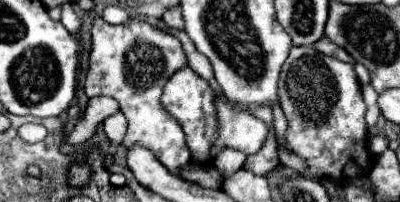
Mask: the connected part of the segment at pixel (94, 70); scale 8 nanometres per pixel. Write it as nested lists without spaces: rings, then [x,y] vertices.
[[[97,17],[91,33],[93,51],[85,81],[87,97],[109,95],[117,99],[121,113],[129,123],[121,145],[141,145],[149,149],[171,173],[179,173],[181,165],[191,161],[191,151],[185,143],[185,133],[181,131],[177,119],[173,119],[165,107],[161,107],[161,93],[167,79],[187,63],[179,39],[141,19],[129,19],[121,25],[111,25]]]

